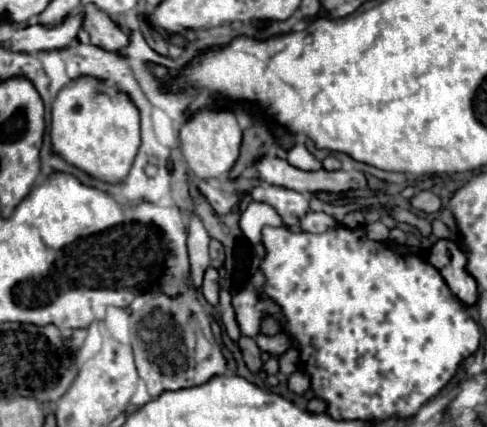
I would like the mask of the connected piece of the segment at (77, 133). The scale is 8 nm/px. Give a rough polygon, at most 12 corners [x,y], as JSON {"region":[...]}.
{"region":[[80,75],[52,103],[52,147],[100,181],[128,175],[140,111]]}

